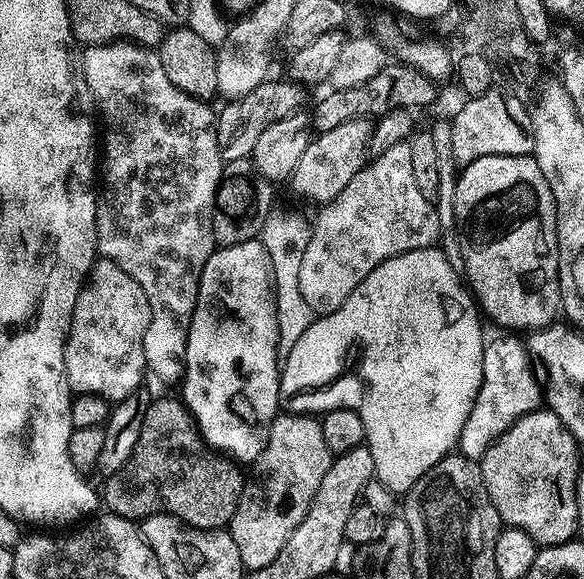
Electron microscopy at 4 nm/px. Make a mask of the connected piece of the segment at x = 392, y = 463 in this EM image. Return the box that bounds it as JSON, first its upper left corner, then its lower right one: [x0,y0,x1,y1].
[280,245,482,496]

